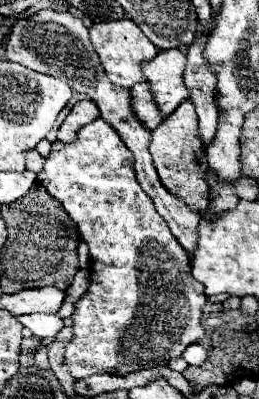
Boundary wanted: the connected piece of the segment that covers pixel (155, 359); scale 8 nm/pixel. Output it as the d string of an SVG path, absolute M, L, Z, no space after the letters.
M97 118L79 130L79 138L73 144L55 140L43 170L37 174L37 180L73 218L89 246L91 256L89 290L75 304L75 312L71 316L73 338L65 346L65 364L75 380L97 372L129 374L161 364L165 366L171 358L181 356L189 344L201 342L205 336L201 328L201 314L207 302L203 286L189 274L191 264L187 250L173 238L165 220L157 214L157 210L153 210L149 196L141 190L141 186L137 186L137 178L133 174L133 154L125 150L125 144L113 126L107 126L103 118Z

